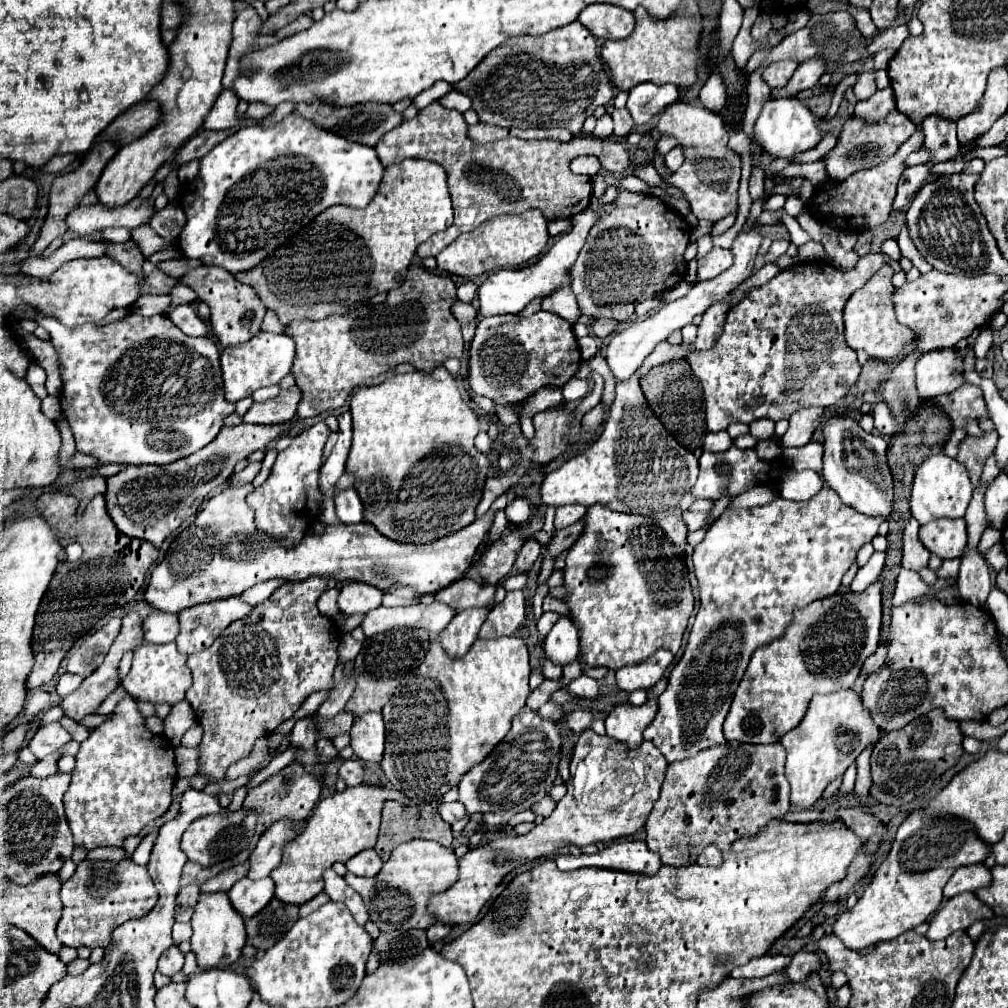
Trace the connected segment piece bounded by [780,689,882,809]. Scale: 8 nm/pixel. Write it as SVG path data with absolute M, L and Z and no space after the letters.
M852 689L836 691L834 695L814 695L802 723L780 739L788 753L786 779L792 785L790 803L800 809L810 809L828 783L842 777L866 747L880 741L880 733L882 731L872 723L870 715L866 715L860 697Z

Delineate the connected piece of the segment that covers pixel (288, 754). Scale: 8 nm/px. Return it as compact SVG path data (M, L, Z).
M288 747L283 752L279 753L264 769L258 771L257 775L254 775L248 785L246 785L246 791L254 789L256 785L260 785L262 781L267 780L271 776L279 773L284 767L291 764L296 755L296 749Z

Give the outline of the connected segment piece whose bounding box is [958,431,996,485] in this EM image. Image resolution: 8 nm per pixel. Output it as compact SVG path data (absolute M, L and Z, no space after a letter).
M996 431L986 433L984 437L966 437L960 453L958 453L958 461L966 467L970 481L976 485L980 483L980 471L988 459L988 455L992 453L996 445Z

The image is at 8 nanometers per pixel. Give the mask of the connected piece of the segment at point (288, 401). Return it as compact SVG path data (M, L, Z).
M296 385L290 389L282 389L274 399L266 403L252 403L248 413L244 415L244 423L256 423L256 425L286 423L296 415L300 399L302 391Z

